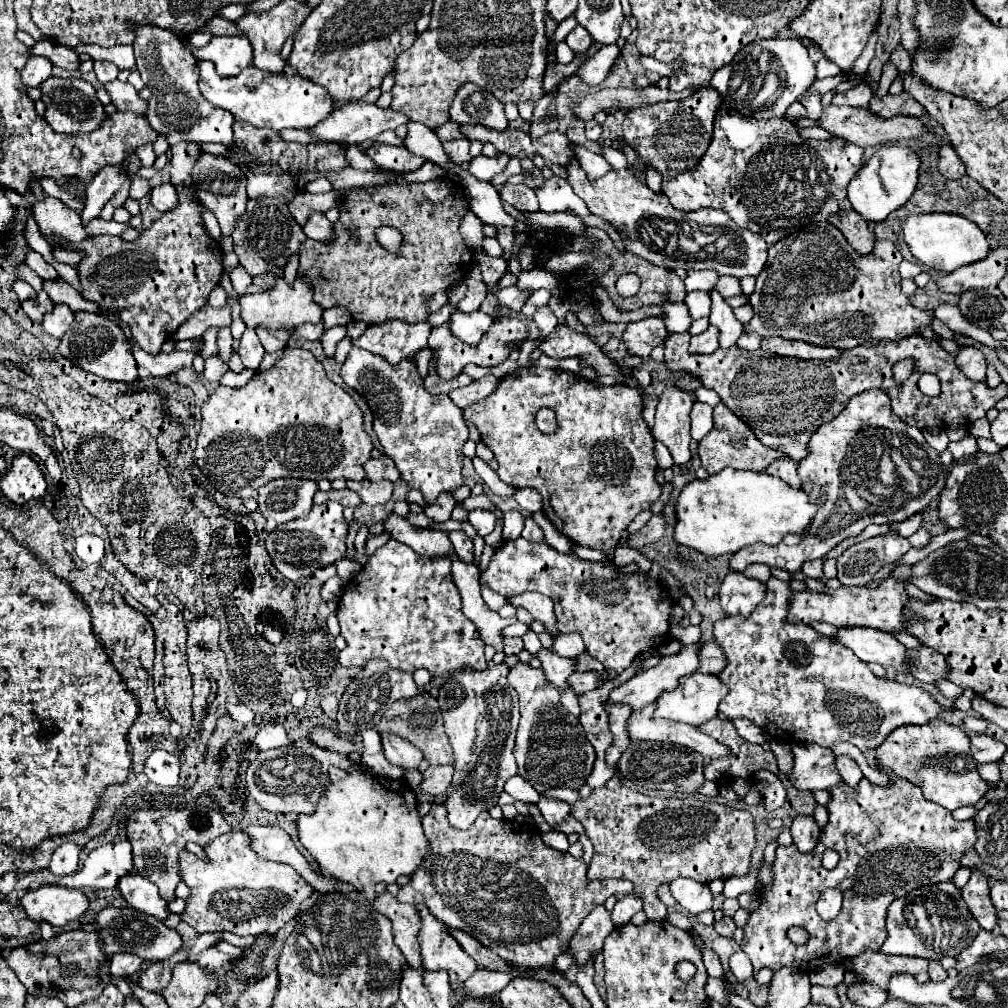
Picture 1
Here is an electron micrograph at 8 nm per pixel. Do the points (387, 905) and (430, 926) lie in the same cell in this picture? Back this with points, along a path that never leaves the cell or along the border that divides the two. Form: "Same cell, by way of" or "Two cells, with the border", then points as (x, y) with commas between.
Two cells, with the border (415, 905), (417, 914), (420, 918), (420, 928), (419, 933), (417, 934), (417, 940), (420, 944), (421, 958), (424, 966), (424, 971)

